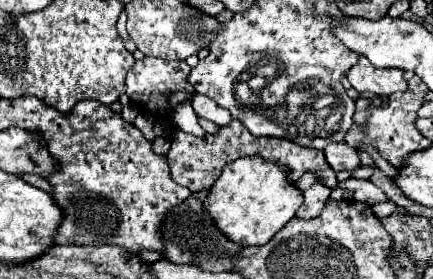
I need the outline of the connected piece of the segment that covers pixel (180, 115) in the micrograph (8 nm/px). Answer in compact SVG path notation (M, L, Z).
M183 102L175 108L175 116L173 116L173 122L183 130L183 132L189 132L189 134L195 134L197 137L203 137L207 132L199 126L197 122L197 114L195 110L191 108L189 102Z

